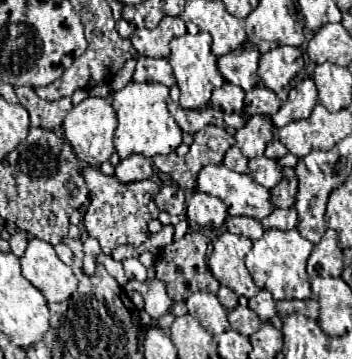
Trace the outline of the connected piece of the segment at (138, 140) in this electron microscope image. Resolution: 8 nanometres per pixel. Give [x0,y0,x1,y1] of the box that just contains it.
[113,82,181,158]

